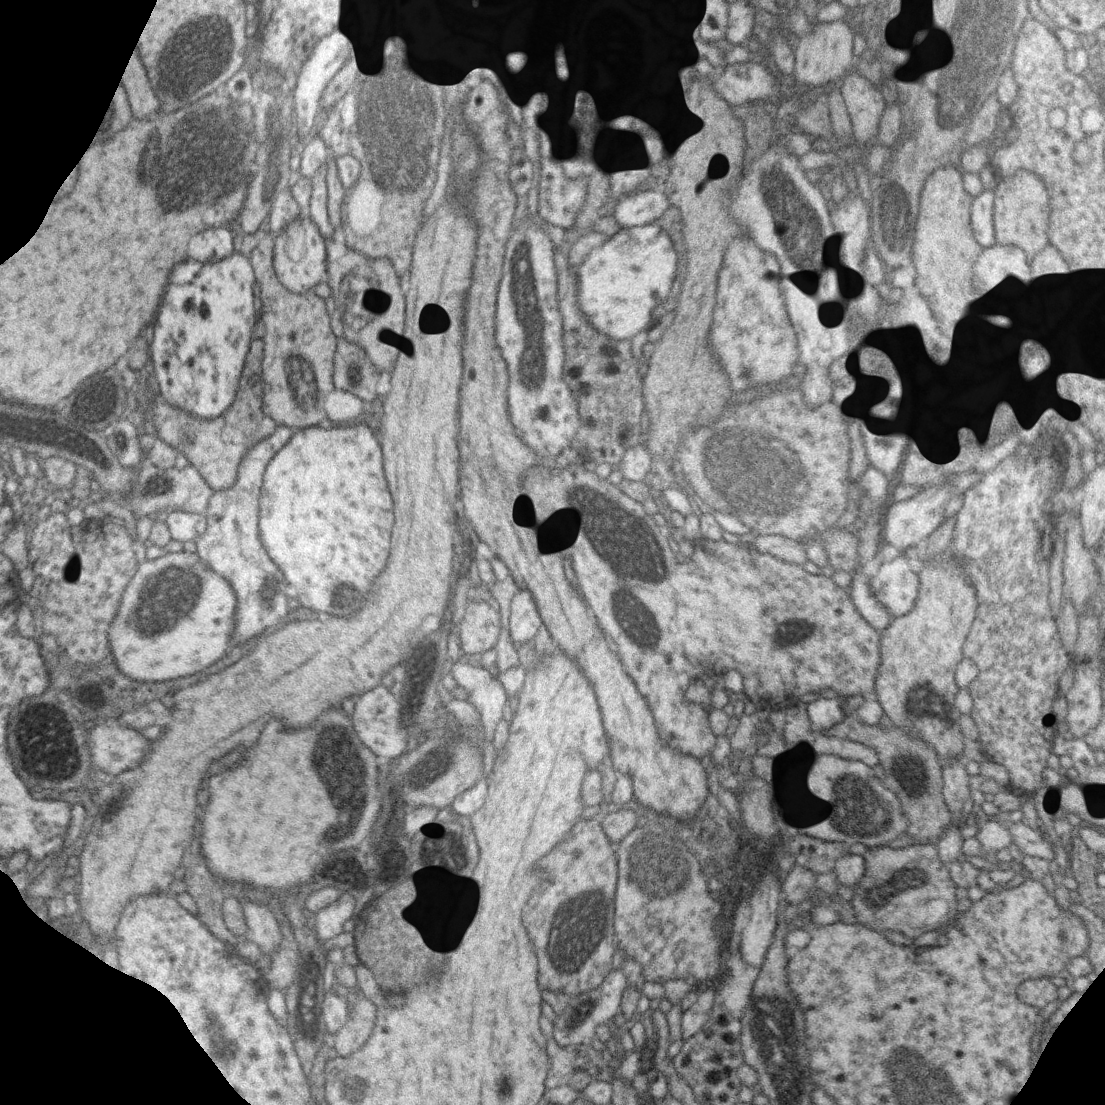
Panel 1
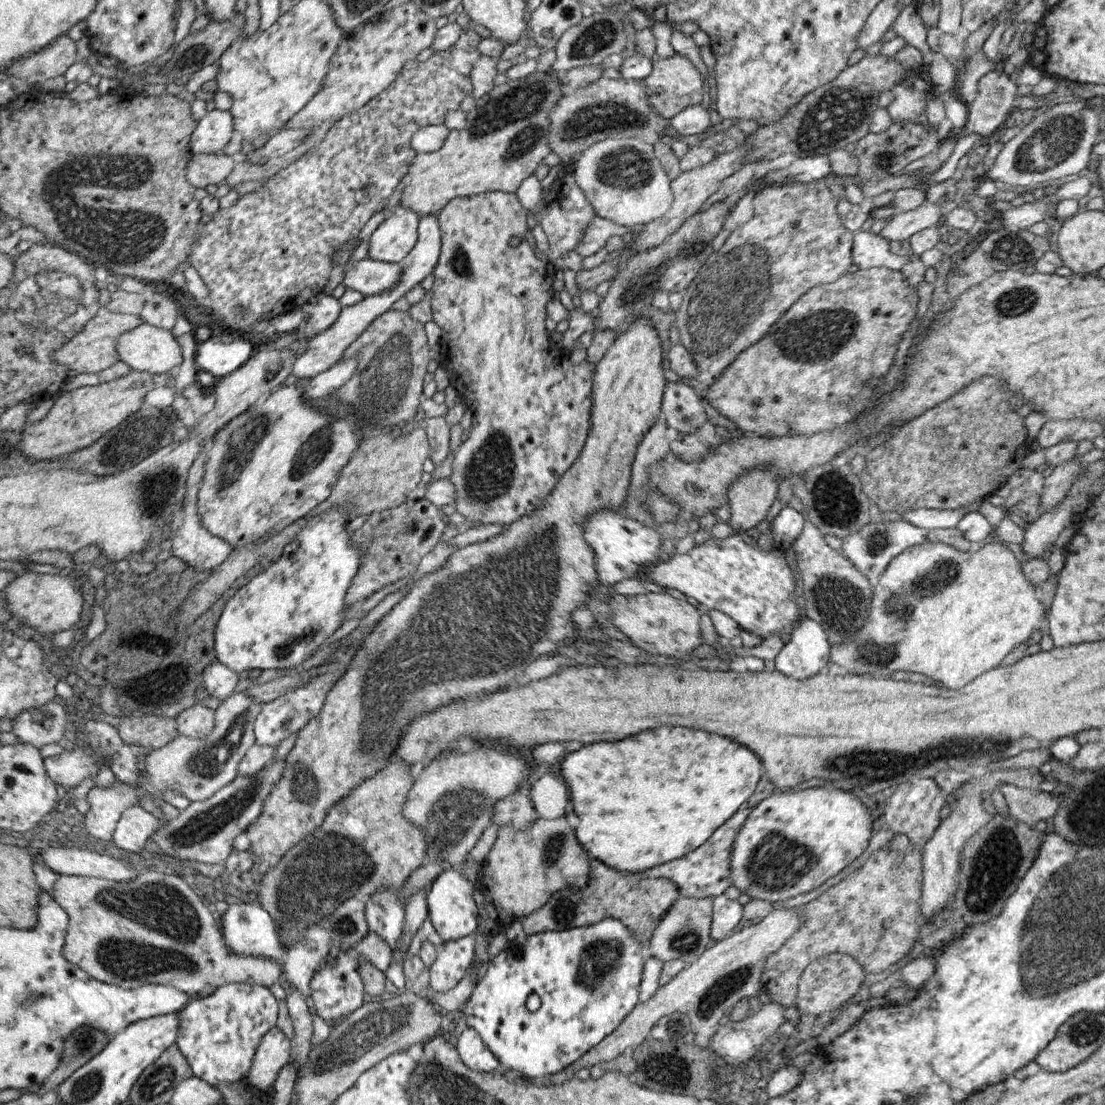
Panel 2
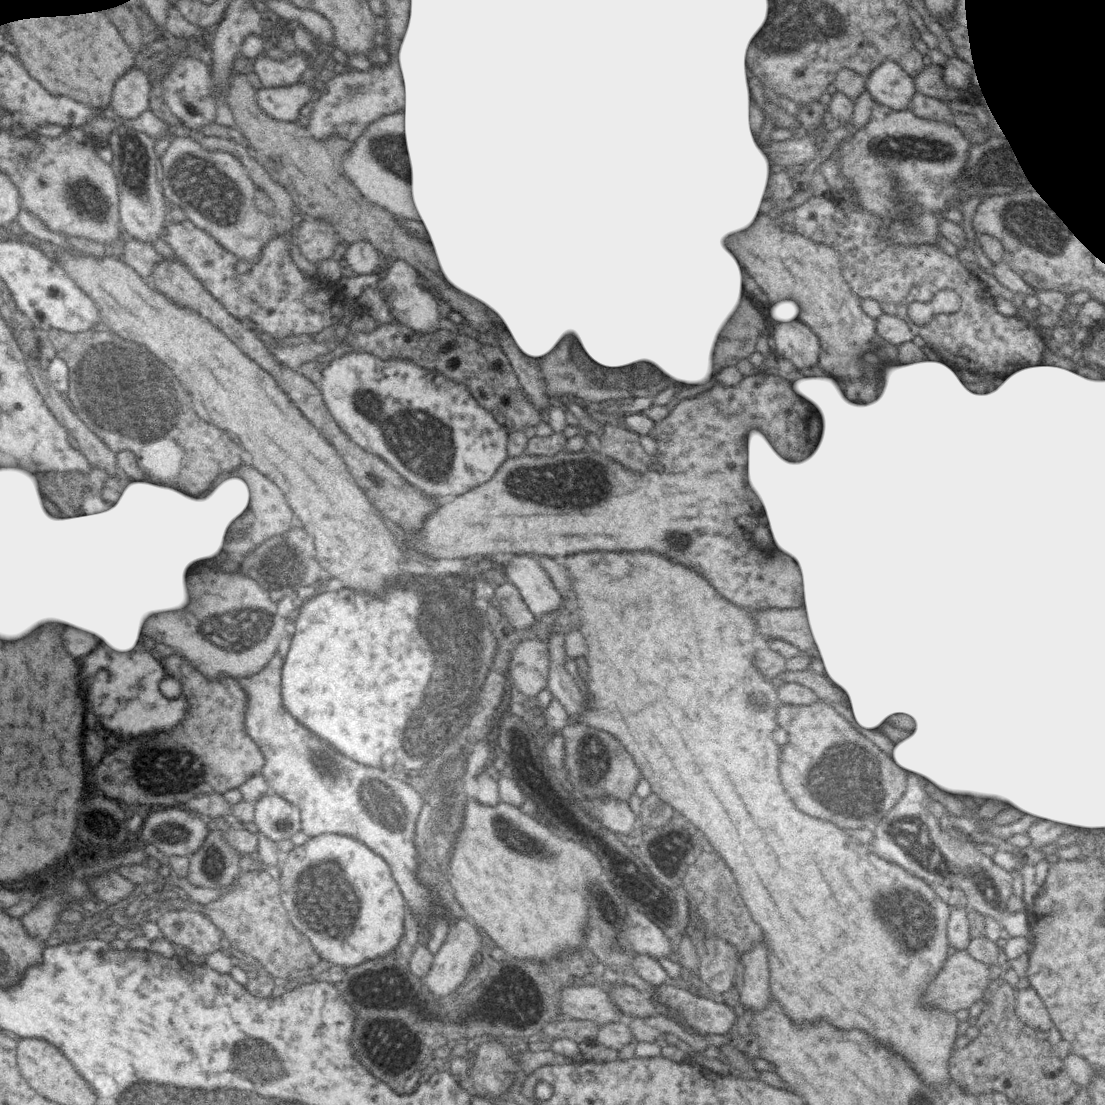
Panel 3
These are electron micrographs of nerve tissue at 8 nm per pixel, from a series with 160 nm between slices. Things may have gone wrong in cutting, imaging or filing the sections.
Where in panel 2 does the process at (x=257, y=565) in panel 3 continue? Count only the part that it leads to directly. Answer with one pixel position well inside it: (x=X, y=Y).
(x=516, y=813)

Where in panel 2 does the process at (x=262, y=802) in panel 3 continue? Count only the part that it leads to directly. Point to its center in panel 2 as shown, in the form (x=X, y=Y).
(x=728, y=915)

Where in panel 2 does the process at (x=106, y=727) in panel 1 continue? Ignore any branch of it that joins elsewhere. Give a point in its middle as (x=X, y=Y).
(x=967, y=813)

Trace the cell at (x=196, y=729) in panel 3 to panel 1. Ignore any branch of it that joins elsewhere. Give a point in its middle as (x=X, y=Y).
(x=217, y=449)

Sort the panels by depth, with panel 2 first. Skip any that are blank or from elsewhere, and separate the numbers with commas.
2, 1, 3

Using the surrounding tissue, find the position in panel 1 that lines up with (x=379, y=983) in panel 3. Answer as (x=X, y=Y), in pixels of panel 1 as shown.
(x=103, y=704)

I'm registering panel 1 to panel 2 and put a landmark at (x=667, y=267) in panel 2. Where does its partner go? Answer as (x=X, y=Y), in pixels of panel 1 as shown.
(x=720, y=818)

